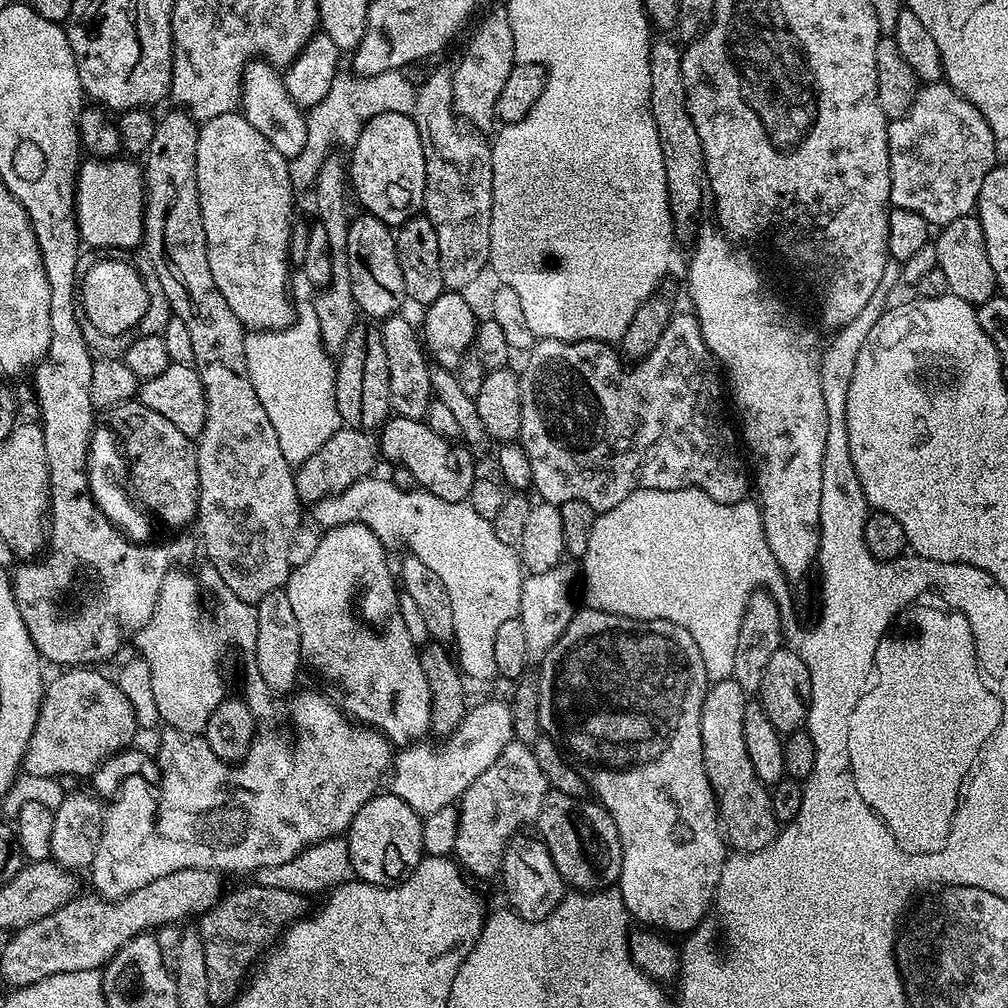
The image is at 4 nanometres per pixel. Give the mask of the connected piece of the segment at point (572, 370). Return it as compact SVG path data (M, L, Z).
M691 311L684 312L681 316L680 313L673 315L671 322L666 326L666 334L662 334L662 338L658 341L658 346L654 346L654 350L650 350L650 354L646 354L639 362L633 363L629 372L627 368L629 365L622 359L621 353L611 343L602 340L537 339L527 356L528 361L524 364L524 372L519 373L522 426L518 443L526 450L526 454L530 458L532 488L540 495L537 497L543 503L559 506L564 502L578 499L586 502L599 514L618 506L618 502L622 502L627 496L643 488L666 490L667 492L683 488L697 488L710 498L714 498L714 502L719 504L739 504L741 500L749 499L748 488L750 492L754 480L750 475L750 464L746 459L745 449L738 439L737 429L736 432L732 429L732 420L728 417L727 406L724 405L726 388L725 385L724 388L720 385L722 368L710 350L710 346L706 346L706 338L702 338L700 324Z

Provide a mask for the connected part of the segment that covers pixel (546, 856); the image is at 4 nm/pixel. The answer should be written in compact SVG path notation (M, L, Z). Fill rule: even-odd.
M518 834L508 843L499 875L504 876L504 892L508 895L511 911L529 918L543 918L554 914L556 907L564 901L566 885L550 858L550 850L544 841L535 835Z

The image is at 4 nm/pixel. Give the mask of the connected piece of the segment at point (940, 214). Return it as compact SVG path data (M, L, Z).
M947 82L924 84L914 98L914 106L888 126L891 207L914 210L914 214L922 214L932 226L943 226L954 222L954 218L969 215L976 207L986 174L998 163L996 147L997 138L986 118L965 96L955 92Z

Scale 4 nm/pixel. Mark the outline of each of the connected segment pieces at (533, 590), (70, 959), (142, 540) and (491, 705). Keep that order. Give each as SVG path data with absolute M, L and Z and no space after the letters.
M561 562L554 570L542 570L524 576L520 595L520 614L522 630L526 633L526 658L529 665L538 666L546 654L562 638L566 626L575 618L578 604L572 601L572 587L578 584L578 568L575 563Z
M191 868L164 875L118 901L109 901L96 894L75 896L52 914L17 929L11 935L13 937L2 948L2 978L10 987L17 988L37 984L54 974L77 973L78 970L99 971L134 937L167 924L181 923L180 920L188 916L195 917L209 912L222 898L220 880L221 877L215 872Z
M94 432L87 454L88 492L95 504L116 528L119 528L128 540L138 545L151 543L158 529L157 521L152 514L142 509L130 495L130 477L128 475L127 457L119 445L116 436L111 432Z
M507 699L484 700L467 709L464 718L452 735L443 741L444 749L431 748L425 742L405 747L404 789L405 802L426 817L447 804L455 805L464 791L498 759L498 754L514 739L512 705Z

